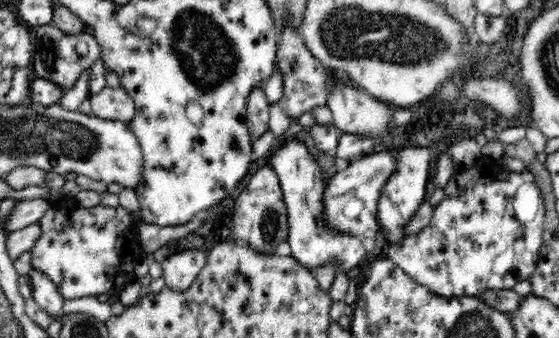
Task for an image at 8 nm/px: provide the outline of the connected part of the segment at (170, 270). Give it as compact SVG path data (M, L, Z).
M183 250L168 256L160 264L165 284L173 290L187 290L205 267L206 255L199 250Z

